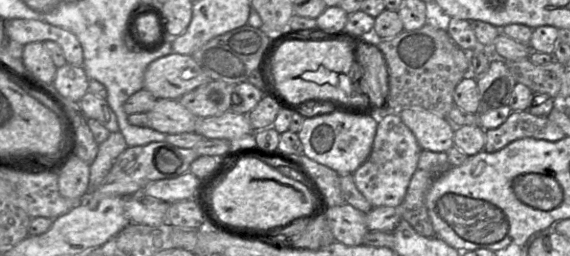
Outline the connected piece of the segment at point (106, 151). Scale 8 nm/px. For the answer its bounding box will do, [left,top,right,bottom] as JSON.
[88,131,127,191]

